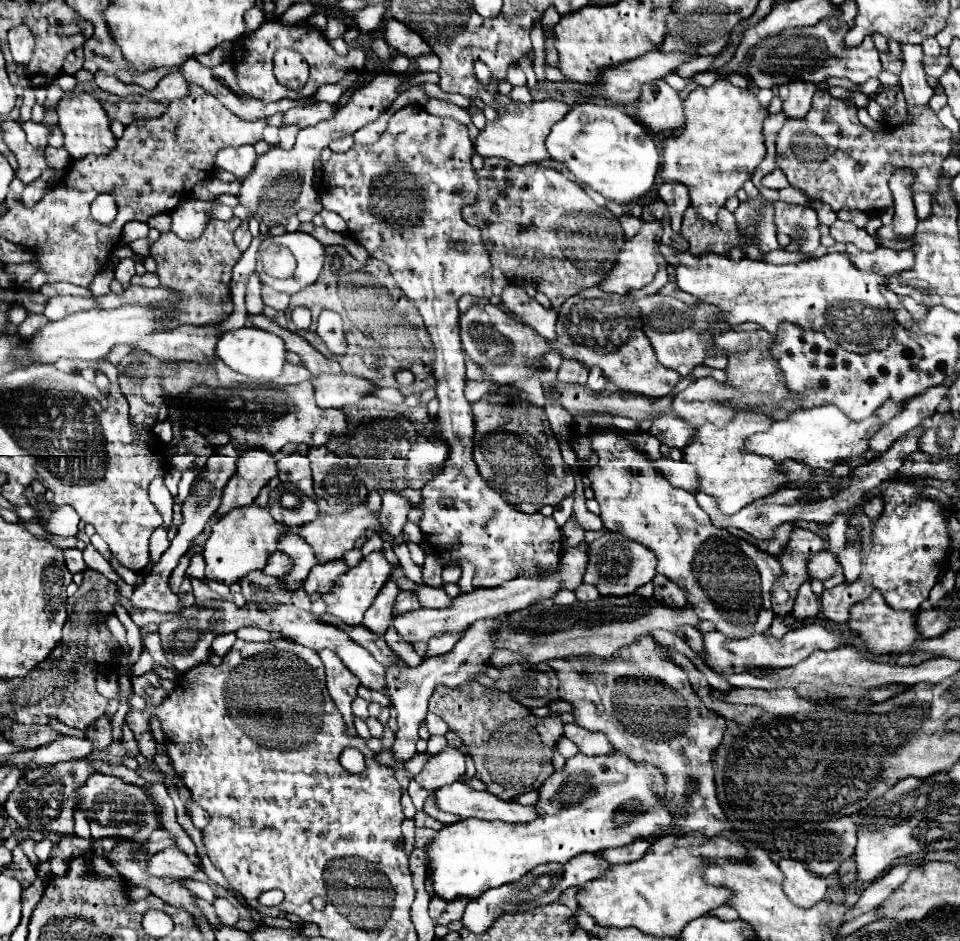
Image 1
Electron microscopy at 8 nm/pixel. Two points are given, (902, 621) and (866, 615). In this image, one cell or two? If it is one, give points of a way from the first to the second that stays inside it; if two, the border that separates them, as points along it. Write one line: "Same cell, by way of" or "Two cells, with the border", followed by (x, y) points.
Same cell, by way of (885, 610)

